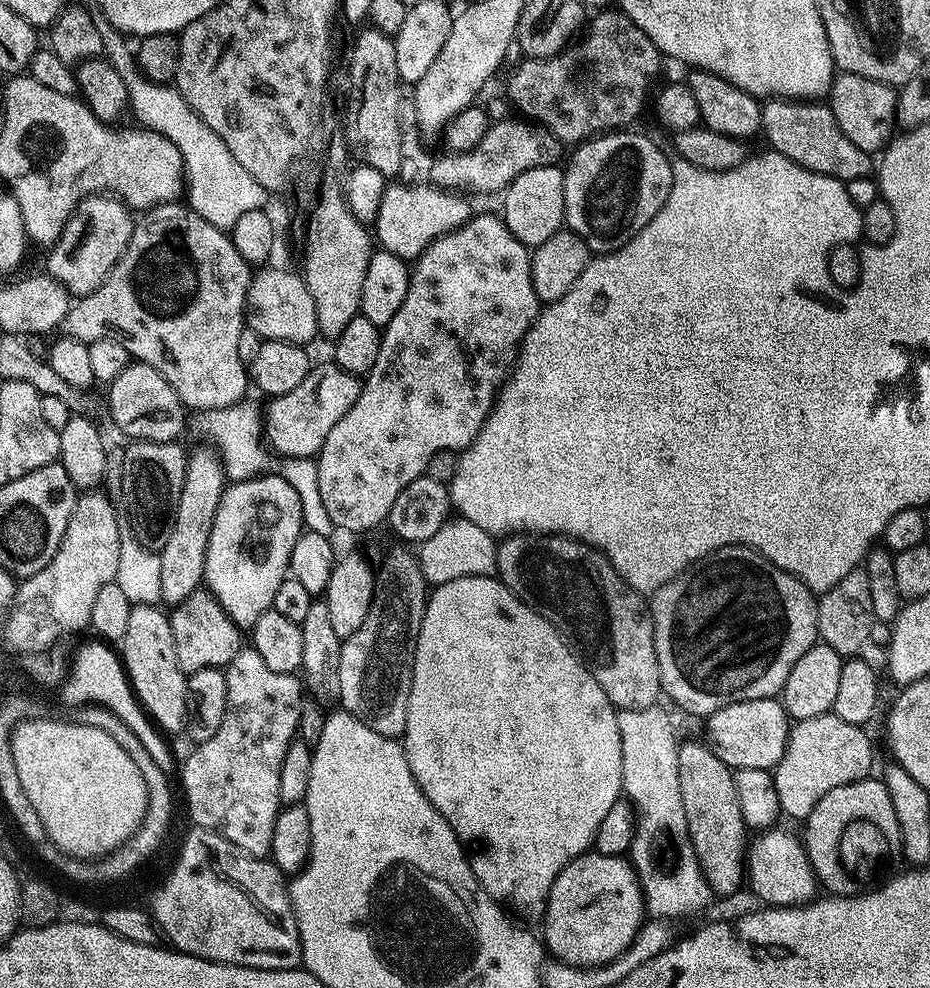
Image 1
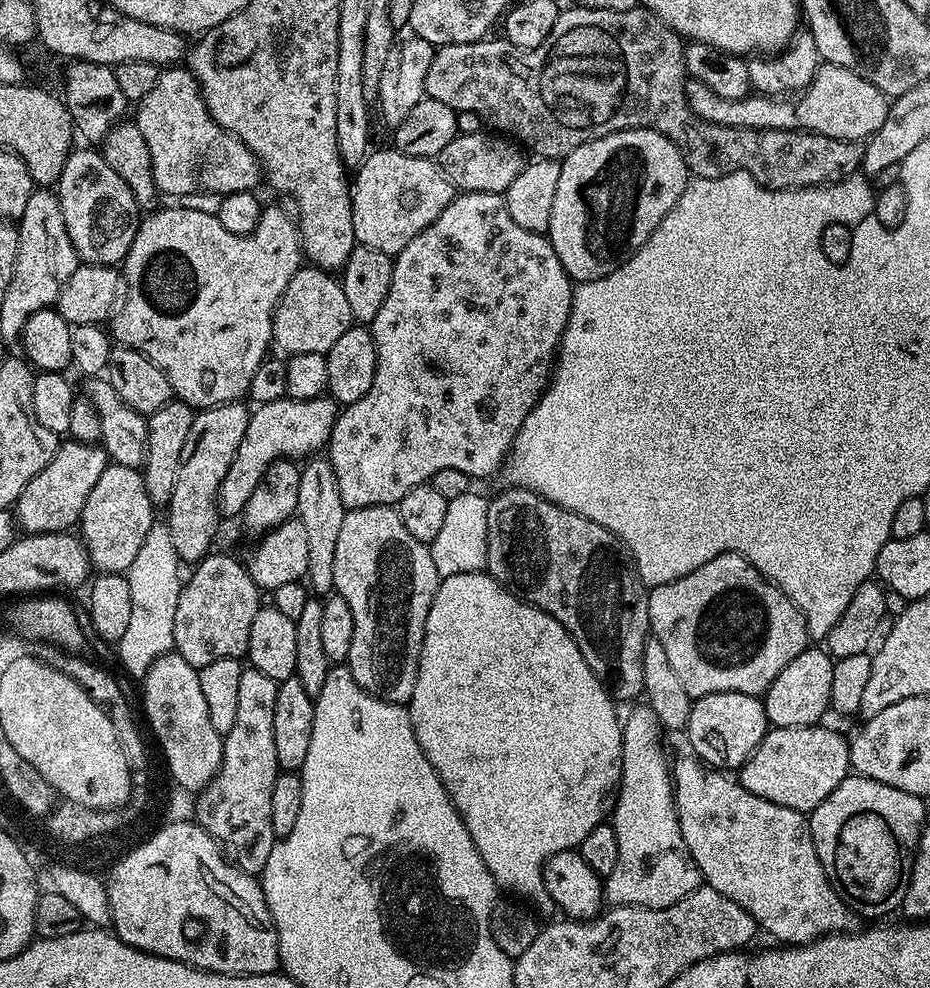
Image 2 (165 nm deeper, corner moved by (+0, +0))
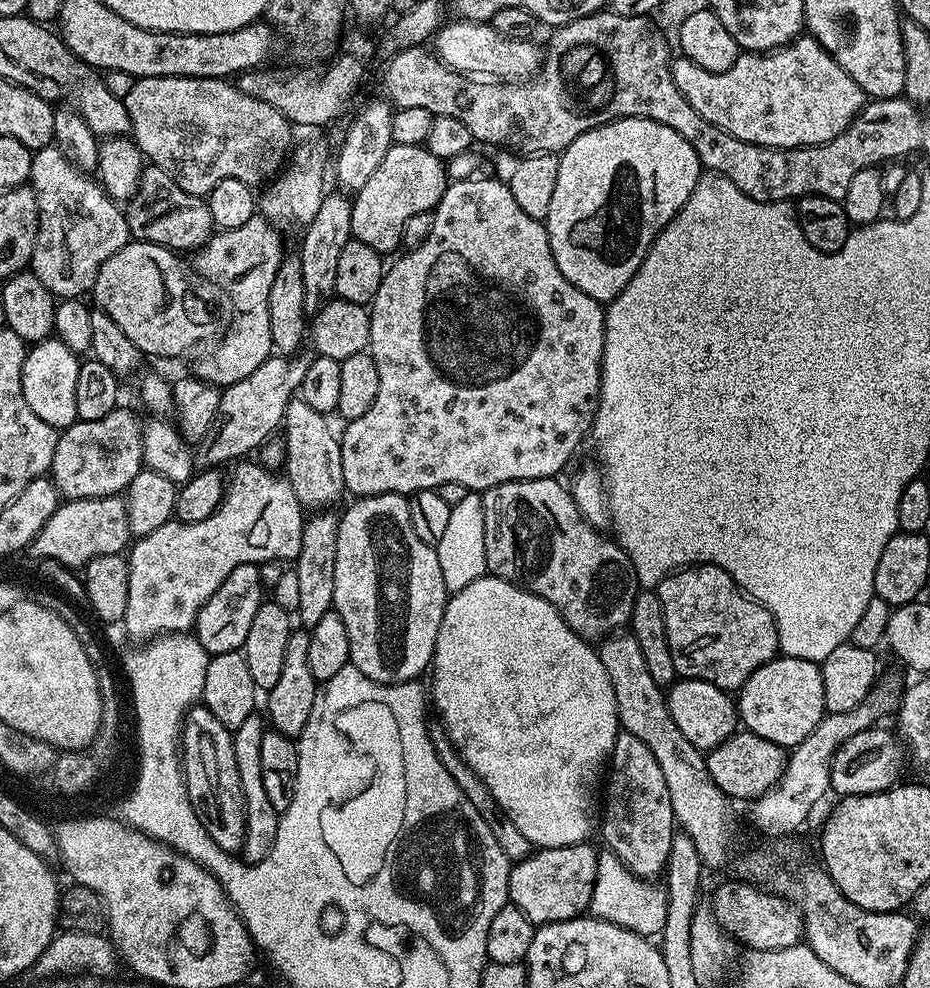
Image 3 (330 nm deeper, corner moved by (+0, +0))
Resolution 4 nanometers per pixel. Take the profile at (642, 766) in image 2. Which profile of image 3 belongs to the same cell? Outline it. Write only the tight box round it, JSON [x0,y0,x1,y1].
[588,850,668,938]

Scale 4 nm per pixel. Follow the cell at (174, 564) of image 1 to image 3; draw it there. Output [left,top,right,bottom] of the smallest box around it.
[198,347,317,466]

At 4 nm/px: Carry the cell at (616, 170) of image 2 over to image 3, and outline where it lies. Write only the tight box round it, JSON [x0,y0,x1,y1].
[546,118,702,302]

